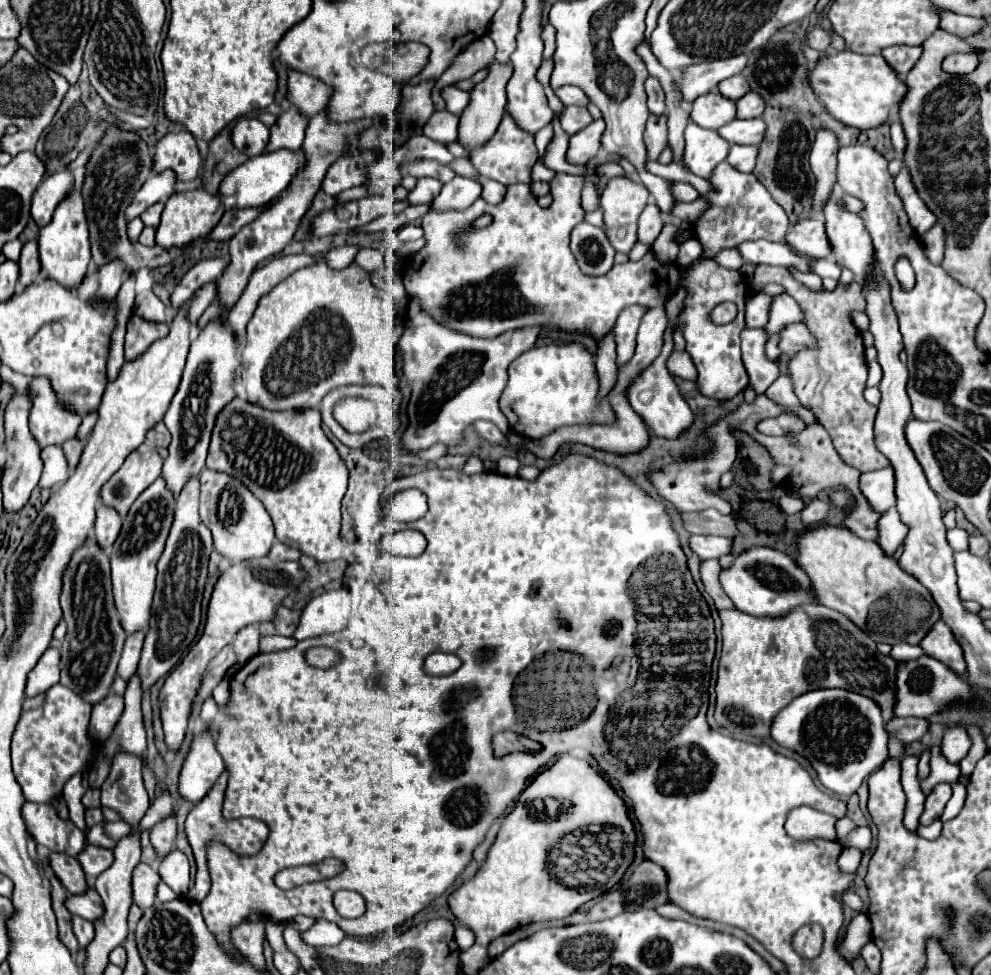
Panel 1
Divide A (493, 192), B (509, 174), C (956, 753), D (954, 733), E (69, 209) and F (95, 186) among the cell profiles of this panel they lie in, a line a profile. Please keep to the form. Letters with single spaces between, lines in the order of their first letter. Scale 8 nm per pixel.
A
B
C D
E
F

